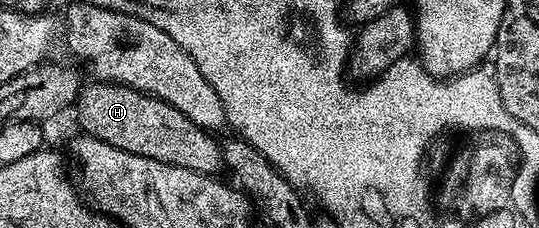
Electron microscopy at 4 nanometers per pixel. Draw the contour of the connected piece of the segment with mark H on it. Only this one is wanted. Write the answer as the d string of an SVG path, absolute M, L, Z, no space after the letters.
M91 81L91 86L81 87L76 111L81 129L112 148L132 152L136 156L148 156L160 160L165 166L188 168L211 176L222 170L222 147L213 133L200 129L184 112L172 108L164 100L130 86L121 86L115 82Z

